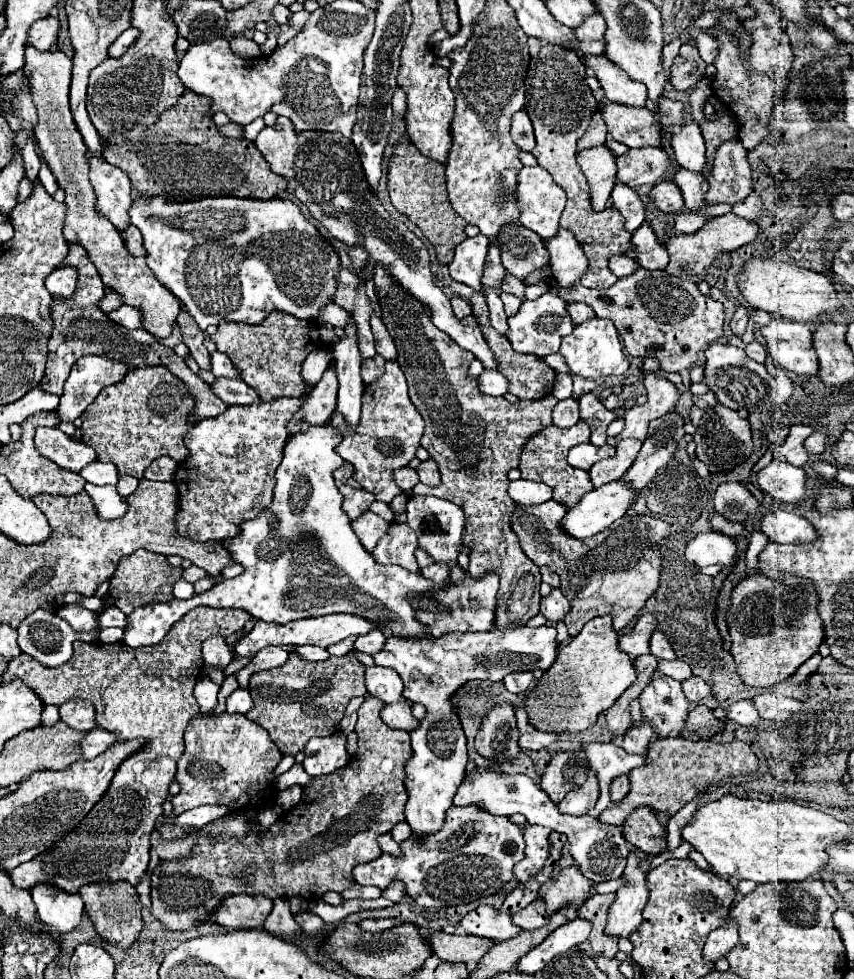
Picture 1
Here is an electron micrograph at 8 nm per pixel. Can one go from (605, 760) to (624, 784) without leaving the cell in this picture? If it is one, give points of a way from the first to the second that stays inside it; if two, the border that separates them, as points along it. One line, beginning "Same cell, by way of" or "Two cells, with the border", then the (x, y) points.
Two cells, with the border (611, 804), (611, 799), (609, 798), (609, 790), (610, 785), (612, 785), (612, 781), (615, 781), (618, 777), (621, 776), (628, 776)

